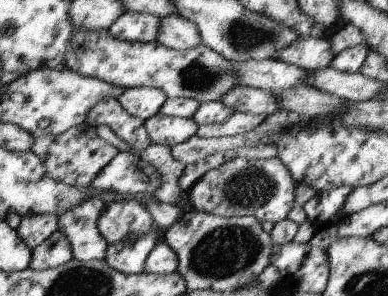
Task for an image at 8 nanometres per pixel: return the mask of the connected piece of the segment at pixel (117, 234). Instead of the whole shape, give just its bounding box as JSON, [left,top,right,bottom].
[96,199,154,244]

